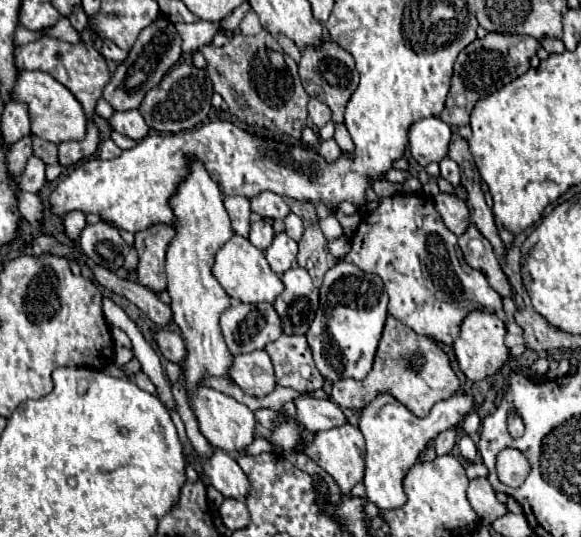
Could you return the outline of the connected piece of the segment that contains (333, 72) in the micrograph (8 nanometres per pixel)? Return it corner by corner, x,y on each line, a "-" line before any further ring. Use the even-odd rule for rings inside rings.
323,41
319,47
305,47
299,61
299,77
303,81
303,87
309,97
315,97
329,105
333,113
333,123
343,123
345,105
359,83
359,73
355,69
355,59
341,49
335,41

